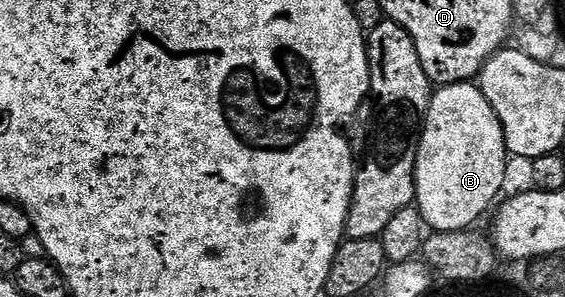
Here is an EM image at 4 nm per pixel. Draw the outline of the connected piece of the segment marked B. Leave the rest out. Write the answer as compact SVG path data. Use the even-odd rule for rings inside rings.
M456 82L434 89L425 114L425 125L421 128L415 168L415 205L426 227L433 232L476 227L477 221L488 212L489 205L491 210L502 197L505 158L507 151L499 116L495 116L491 104L487 104L487 96L483 96L480 85Z

